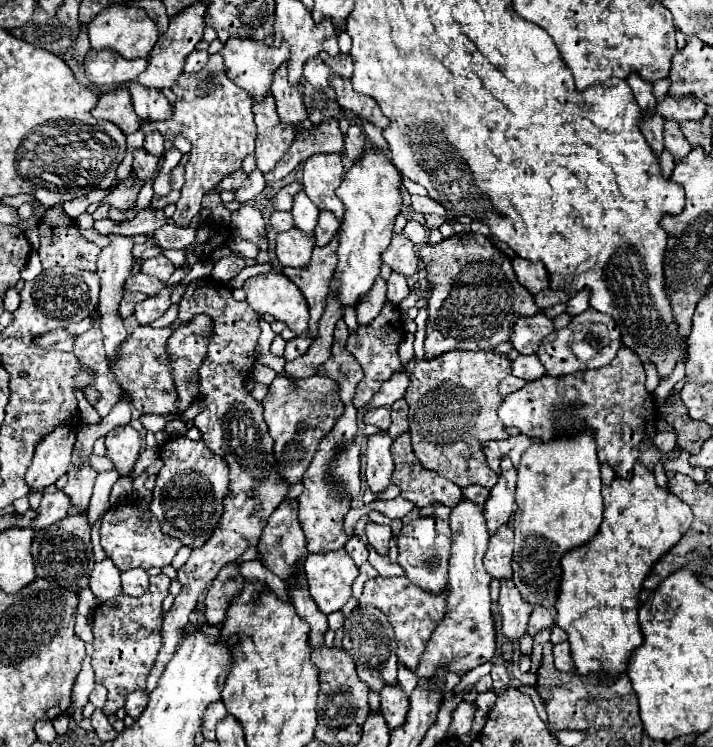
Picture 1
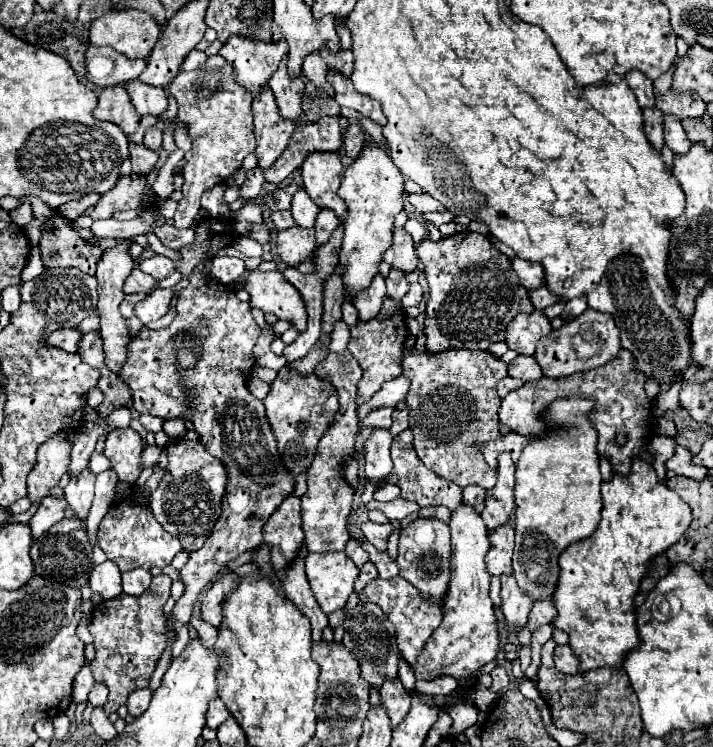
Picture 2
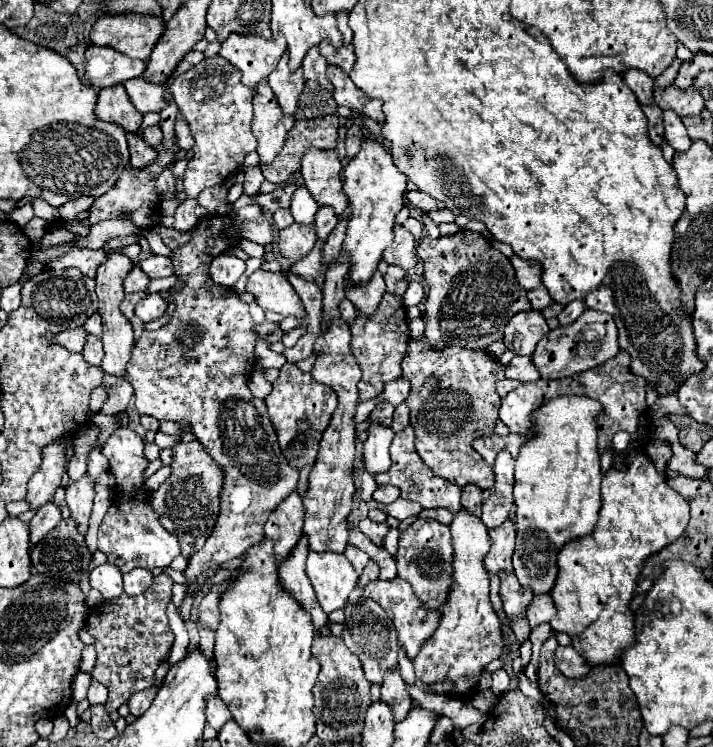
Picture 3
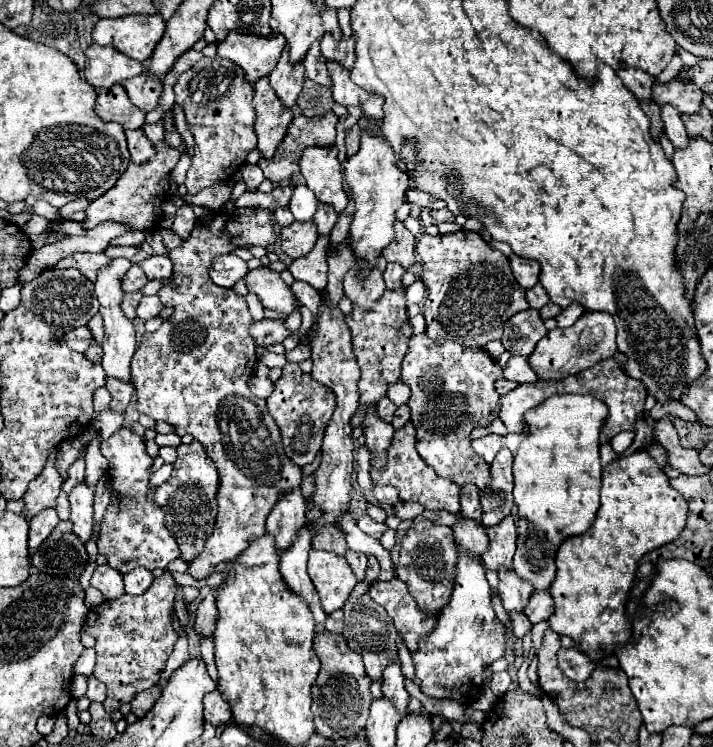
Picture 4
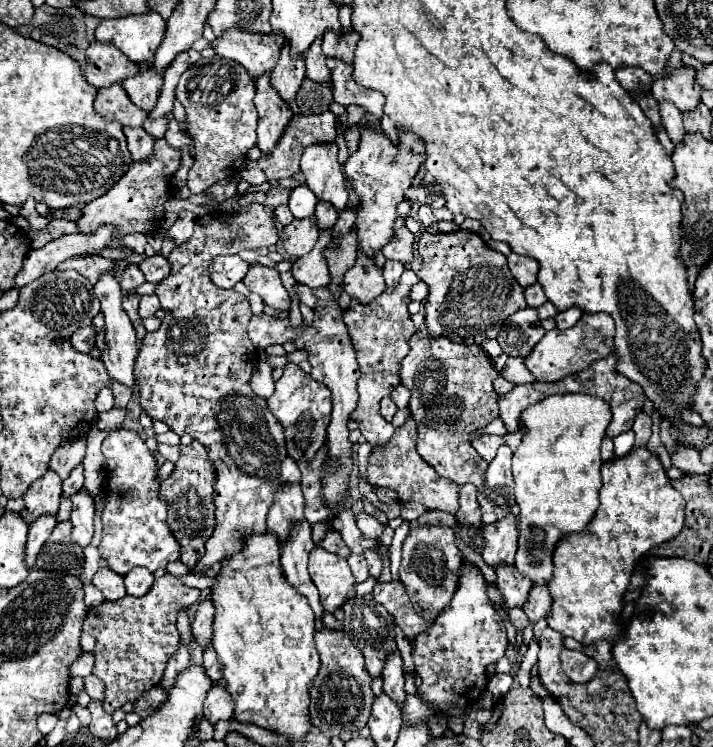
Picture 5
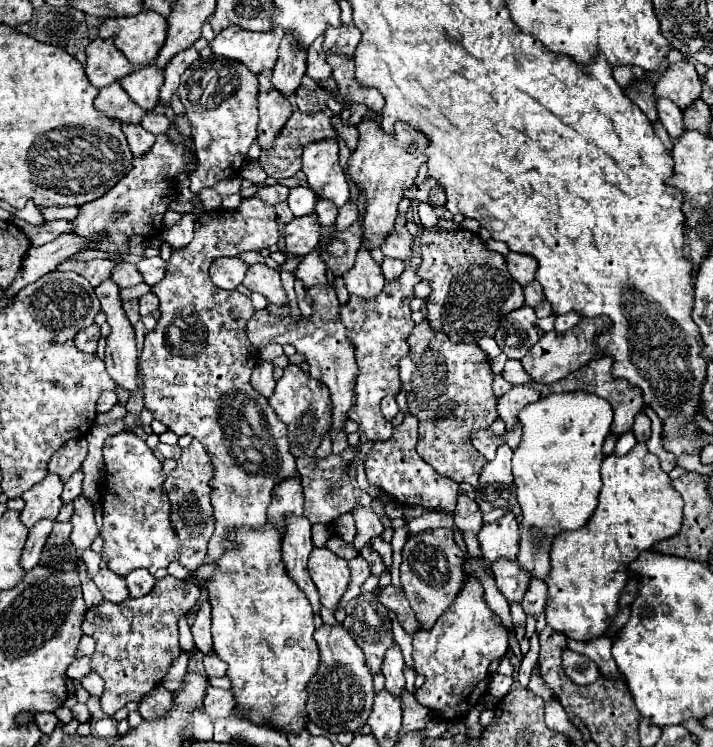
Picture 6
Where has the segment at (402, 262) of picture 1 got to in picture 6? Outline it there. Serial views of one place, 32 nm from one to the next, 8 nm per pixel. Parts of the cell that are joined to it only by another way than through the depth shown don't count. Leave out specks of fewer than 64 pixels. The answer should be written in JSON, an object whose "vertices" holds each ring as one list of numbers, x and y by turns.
{"vertices":[[398,216,394,230,386,238,386,244,382,244,382,252,388,258,398,258,402,262,408,262,412,258,412,234,406,228,406,216]]}

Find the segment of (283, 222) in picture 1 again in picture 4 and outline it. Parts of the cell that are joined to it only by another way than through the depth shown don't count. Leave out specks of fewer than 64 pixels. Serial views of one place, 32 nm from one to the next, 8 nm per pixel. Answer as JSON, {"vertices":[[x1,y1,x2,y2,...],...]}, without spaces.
{"vertices":[[278,208,278,210,274,212,274,220,276,220,276,224,278,224,280,228,284,228,284,226,290,226,290,224,294,222,294,216,292,216,292,212,290,212,288,208]]}

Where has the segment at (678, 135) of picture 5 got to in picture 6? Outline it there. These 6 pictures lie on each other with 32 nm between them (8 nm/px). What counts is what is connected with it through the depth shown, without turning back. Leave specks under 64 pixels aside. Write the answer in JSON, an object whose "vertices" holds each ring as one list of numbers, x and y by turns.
{"vertices":[[656,100,656,108,658,108,658,116,660,122,664,124,664,128,668,130,670,138,676,140,680,138,680,134,684,132,684,124,682,124,682,110,672,104,672,100]]}

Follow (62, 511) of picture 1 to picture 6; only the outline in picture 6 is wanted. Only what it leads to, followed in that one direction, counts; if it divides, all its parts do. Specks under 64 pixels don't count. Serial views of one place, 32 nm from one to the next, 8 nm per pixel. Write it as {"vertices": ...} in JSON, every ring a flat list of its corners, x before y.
{"vertices":[[38,520,30,528,30,534,28,534,28,540,26,540,26,546,24,546,24,552,22,552,24,570,32,570,38,564,40,552,46,544,48,534,52,532,52,526,54,526,54,520]]}

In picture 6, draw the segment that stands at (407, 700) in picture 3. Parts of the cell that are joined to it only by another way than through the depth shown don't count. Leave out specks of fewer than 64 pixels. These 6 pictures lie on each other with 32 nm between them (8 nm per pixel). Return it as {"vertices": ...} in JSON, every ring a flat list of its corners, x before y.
{"vertices":[[392,646,386,652,382,674,386,678,384,688,388,692,394,692,394,696,402,696,402,690,404,690,404,660,402,660,402,652,400,652,398,646]]}

